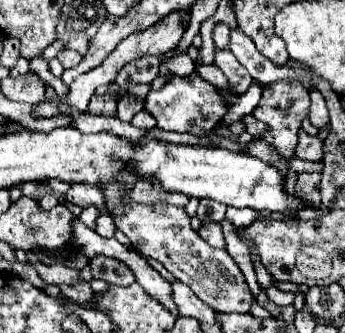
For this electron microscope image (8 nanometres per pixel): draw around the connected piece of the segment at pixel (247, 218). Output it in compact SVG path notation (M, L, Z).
M228 208L226 210L226 218L236 226L236 228L244 228L244 226L250 226L258 216L270 216L272 212L264 210L264 212L258 212L258 210L252 210L252 208Z

